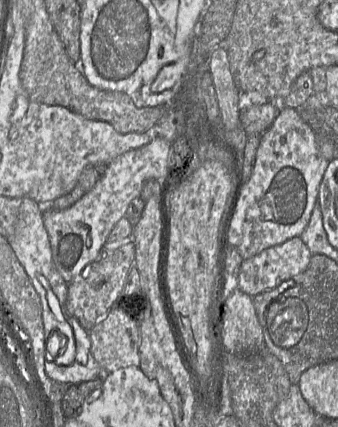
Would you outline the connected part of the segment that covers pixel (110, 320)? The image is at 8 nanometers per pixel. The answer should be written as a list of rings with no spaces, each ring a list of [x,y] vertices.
[[[117,306],[88,331],[91,353],[103,373],[140,365],[140,329],[135,321]]]

